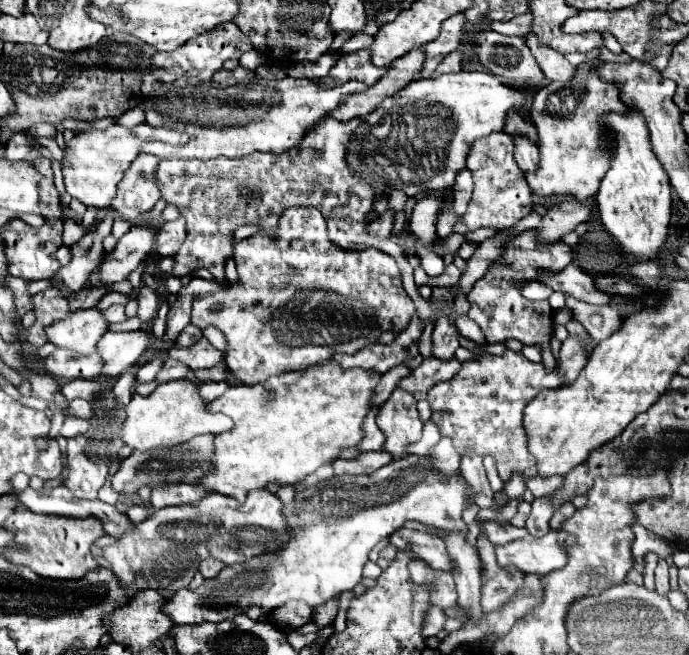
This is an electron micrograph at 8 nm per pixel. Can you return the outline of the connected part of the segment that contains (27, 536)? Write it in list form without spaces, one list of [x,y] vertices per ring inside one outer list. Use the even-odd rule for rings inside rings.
[[[17,503],[15,513],[3,523],[3,529],[13,531],[13,541],[1,553],[9,563],[23,565],[47,579],[81,579],[85,573],[98,569],[91,555],[93,541],[104,535],[101,521],[97,518],[77,519],[59,515],[37,515],[25,505]],[[39,541],[39,545],[35,545]],[[83,541],[83,545],[79,545]],[[83,547],[83,549],[79,549]]]

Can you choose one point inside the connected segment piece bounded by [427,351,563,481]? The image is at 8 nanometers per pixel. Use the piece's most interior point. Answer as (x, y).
(481, 408)

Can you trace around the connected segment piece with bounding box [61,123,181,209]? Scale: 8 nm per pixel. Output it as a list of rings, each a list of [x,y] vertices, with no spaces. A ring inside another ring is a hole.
[[[145,123],[137,125],[135,129],[127,129],[121,125],[111,125],[105,131],[99,129],[85,129],[73,139],[65,141],[65,157],[63,165],[63,179],[67,193],[79,199],[83,205],[91,205],[97,209],[107,209],[115,197],[117,183],[123,179],[123,173],[129,169],[131,161],[141,153],[141,147],[147,141],[163,141],[163,143],[177,143],[181,137],[175,129],[157,129]]]

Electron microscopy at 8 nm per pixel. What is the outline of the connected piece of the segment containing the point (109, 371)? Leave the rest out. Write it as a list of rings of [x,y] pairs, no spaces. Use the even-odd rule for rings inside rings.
[[[107,331],[99,343],[97,353],[103,361],[101,377],[121,377],[131,365],[143,357],[149,349],[149,333],[145,331],[129,331],[129,333],[113,333]]]

